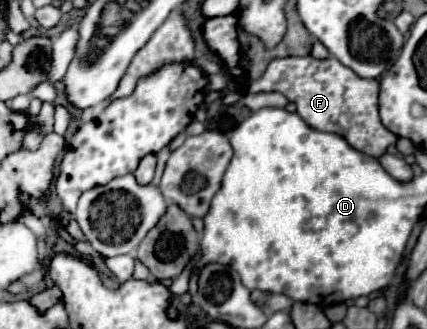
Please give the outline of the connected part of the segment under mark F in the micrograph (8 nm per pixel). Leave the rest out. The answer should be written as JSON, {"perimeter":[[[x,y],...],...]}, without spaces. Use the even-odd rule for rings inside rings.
{"perimeter":[[[311,54],[309,56],[303,56],[303,58],[295,58],[295,56],[289,56],[289,58],[275,58],[265,74],[257,80],[251,80],[247,84],[247,94],[255,94],[255,92],[269,92],[269,90],[275,90],[275,92],[281,92],[287,100],[295,102],[297,106],[297,114],[315,130],[323,130],[323,132],[335,132],[339,136],[343,136],[355,150],[359,152],[365,152],[365,154],[371,154],[371,156],[381,156],[385,150],[391,154],[396,154],[397,149],[395,142],[397,142],[397,136],[391,134],[379,114],[377,114],[377,96],[379,96],[379,80],[375,78],[359,78],[351,68],[343,66],[337,58],[329,56],[325,60],[317,60],[313,58]]]}

